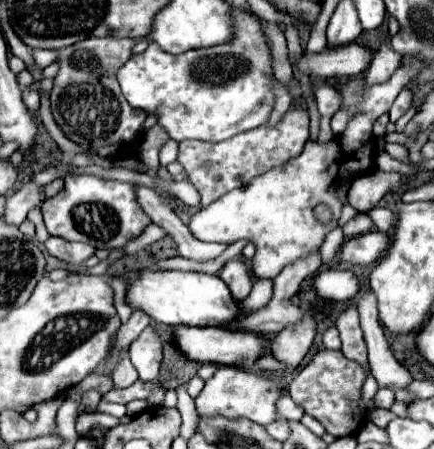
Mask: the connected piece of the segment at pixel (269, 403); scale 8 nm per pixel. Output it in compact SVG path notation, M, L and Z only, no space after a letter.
M219 366L217 372L205 382L205 388L201 390L201 394L195 398L197 412L201 416L221 414L225 418L245 416L245 418L255 420L259 424L273 422L277 418L275 402L285 392L285 388L273 378L263 378L263 376L253 374L253 372L249 372L249 374L239 374L239 372L245 372L245 370L239 370L233 366Z

